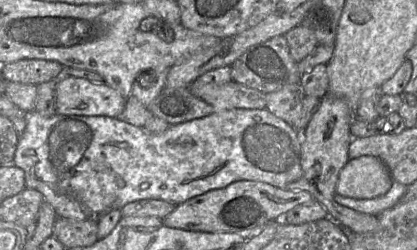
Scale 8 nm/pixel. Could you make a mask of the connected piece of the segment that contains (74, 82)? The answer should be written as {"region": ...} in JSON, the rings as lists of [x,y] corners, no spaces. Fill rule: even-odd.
{"region":[[[62,76],[57,81],[56,112],[69,116],[121,116],[126,99],[107,84]]]}

